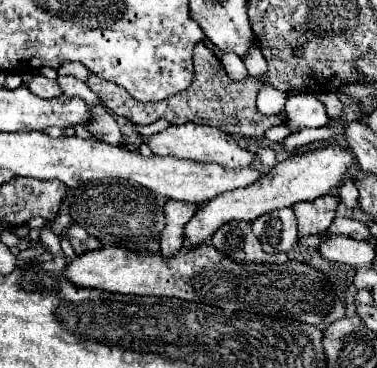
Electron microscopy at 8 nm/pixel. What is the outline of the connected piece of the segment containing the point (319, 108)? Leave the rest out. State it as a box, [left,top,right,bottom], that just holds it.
[281,93,329,133]

